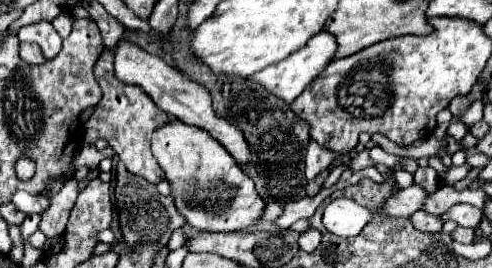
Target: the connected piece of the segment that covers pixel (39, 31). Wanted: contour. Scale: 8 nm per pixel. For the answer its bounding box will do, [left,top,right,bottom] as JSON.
[17,21,61,59]

